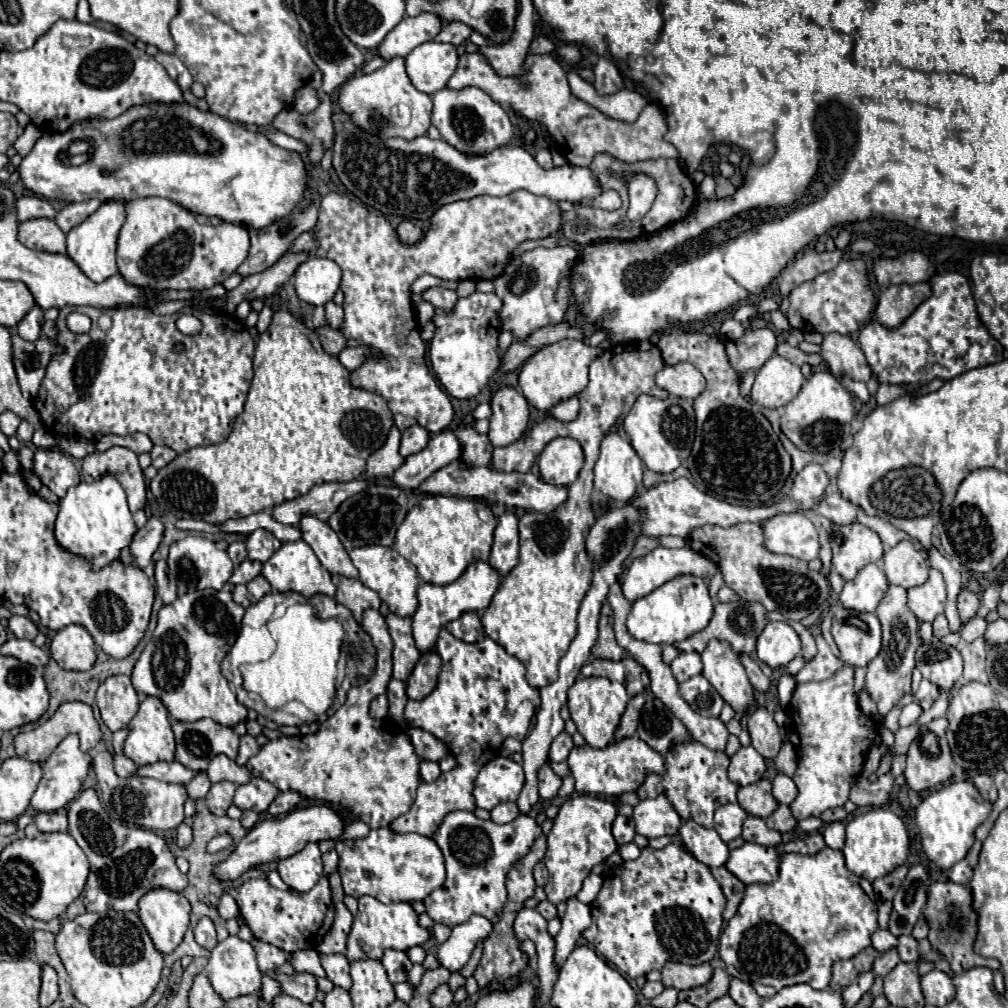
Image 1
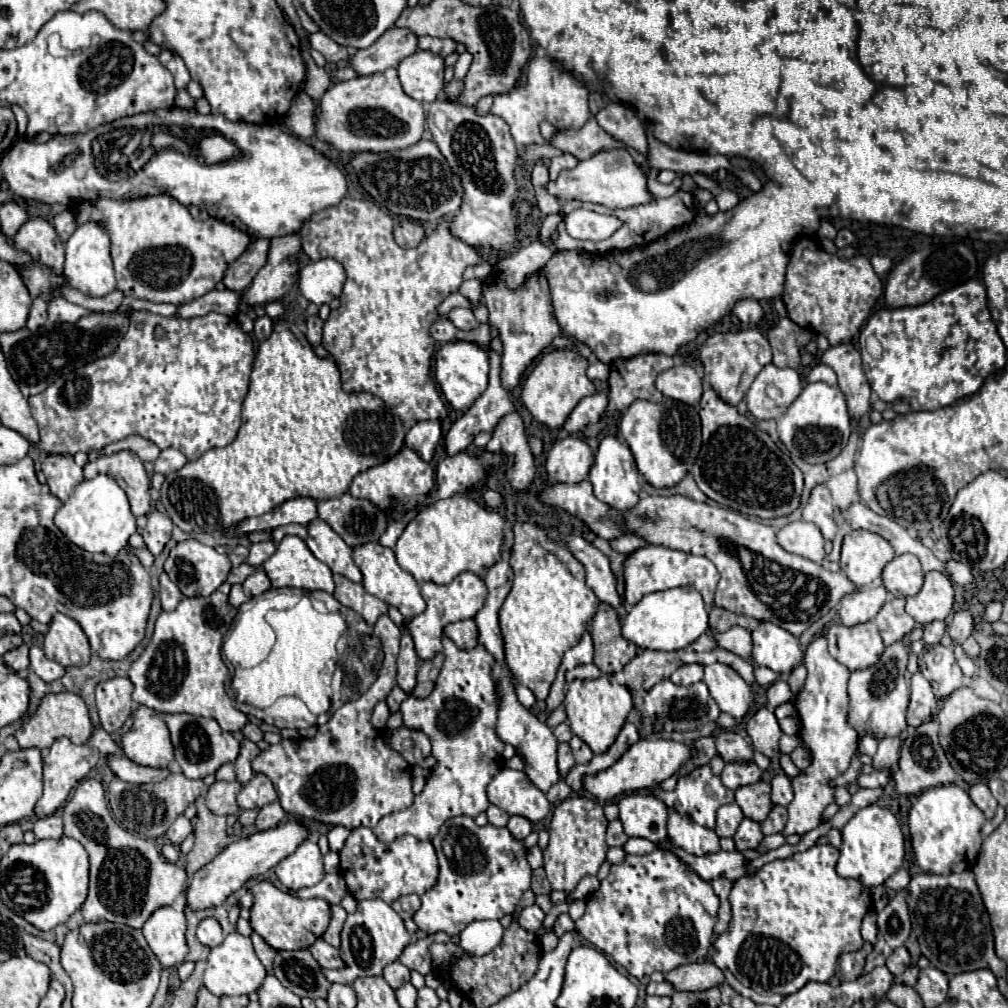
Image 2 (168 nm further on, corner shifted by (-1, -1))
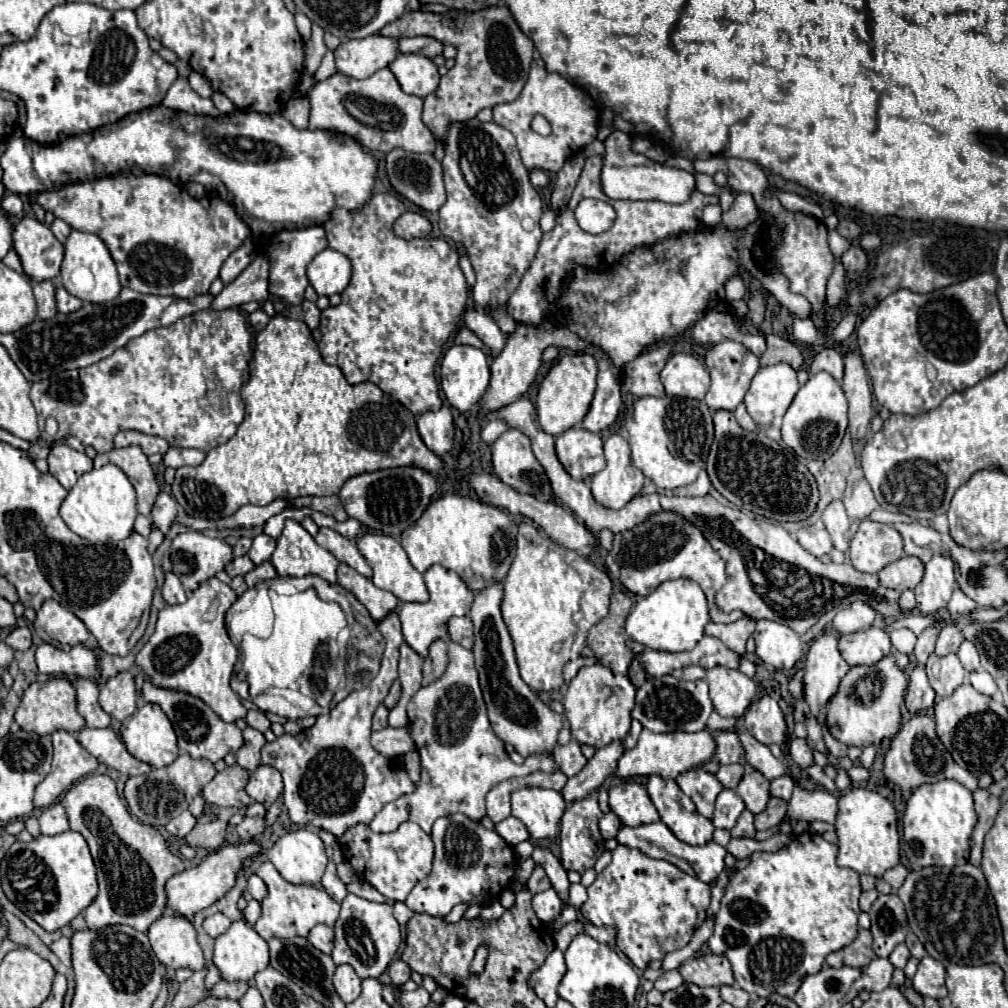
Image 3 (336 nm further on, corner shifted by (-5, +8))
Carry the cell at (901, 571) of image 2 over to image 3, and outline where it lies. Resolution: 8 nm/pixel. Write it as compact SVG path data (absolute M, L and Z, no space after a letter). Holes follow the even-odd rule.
M907 555L879 571L881 585L897 591L915 589L921 577L923 577L923 563L917 557L907 557Z

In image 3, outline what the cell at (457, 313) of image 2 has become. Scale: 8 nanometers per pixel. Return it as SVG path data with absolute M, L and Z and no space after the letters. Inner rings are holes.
M477 309L465 311L465 325L483 341L483 345L491 351L493 359L505 347L503 333L501 333L501 329L497 327L497 323L489 315L485 315L485 313L477 311Z

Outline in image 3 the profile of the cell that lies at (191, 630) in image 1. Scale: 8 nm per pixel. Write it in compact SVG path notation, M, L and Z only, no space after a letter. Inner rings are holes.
M217 577L201 583L183 605L167 605L159 611L155 633L139 651L135 663L159 687L177 689L203 699L223 721L243 719L247 709L229 687L239 651L225 629L225 611L235 603L235 591Z

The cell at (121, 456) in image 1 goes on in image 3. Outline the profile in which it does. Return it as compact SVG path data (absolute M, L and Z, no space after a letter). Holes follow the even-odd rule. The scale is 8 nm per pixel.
M133 445L125 449L113 449L111 453L95 457L95 467L101 467L105 463L113 463L119 469L123 469L123 473L129 477L129 481L137 491L137 511L147 517L159 494L159 485L143 451Z

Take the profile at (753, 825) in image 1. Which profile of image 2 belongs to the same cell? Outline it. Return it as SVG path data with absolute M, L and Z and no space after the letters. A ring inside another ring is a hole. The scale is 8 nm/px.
M743 818L737 834L733 836L737 850L749 850L749 848L757 848L763 842L763 834L761 834L761 824L753 822L749 818Z

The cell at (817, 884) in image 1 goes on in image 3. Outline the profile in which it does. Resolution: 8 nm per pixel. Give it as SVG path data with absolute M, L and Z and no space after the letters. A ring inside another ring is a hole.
M801 833L777 853L753 853L751 863L729 879L707 945L715 955L725 955L731 961L741 989L759 997L771 993L793 997L805 975L817 973L829 953L839 951L857 937L857 917L861 913L857 903L861 895L859 875L853 869L839 867L835 857L837 847L821 835Z

